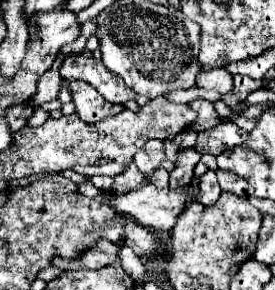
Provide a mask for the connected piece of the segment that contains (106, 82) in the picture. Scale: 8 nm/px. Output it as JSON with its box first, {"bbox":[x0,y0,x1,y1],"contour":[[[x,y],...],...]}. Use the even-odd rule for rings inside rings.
{"bbox":[59,48,135,104],"contour":[[[87,48],[79,54],[67,54],[67,58],[59,68],[59,74],[63,80],[89,82],[111,104],[125,104],[127,100],[135,98],[133,90],[125,86],[121,78],[109,72],[101,60],[95,60],[93,52],[89,52]]]}

